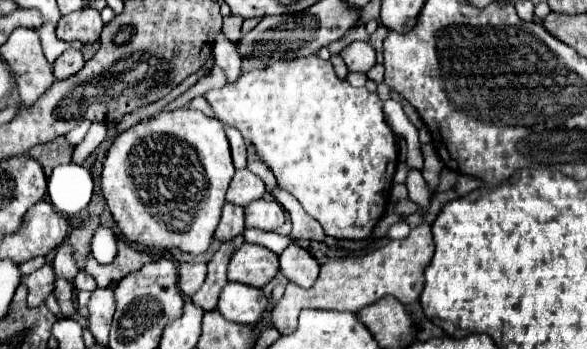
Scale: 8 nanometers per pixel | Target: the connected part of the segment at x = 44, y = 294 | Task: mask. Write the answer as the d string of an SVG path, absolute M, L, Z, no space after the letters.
M43 265L39 271L31 273L31 275L25 275L23 277L23 283L27 285L29 289L29 297L27 297L27 305L29 307L39 307L45 303L45 299L53 293L53 287L55 287L55 271L51 265Z

